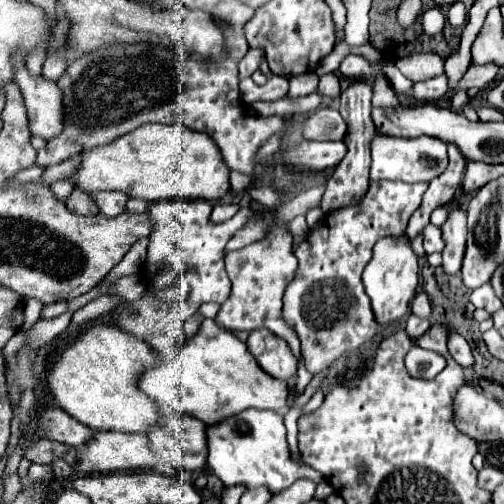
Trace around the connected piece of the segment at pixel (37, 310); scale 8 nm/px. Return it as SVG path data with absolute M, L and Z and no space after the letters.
M25 299L25 325L23 327L29 327L31 323L35 323L37 317L41 315L41 309L43 309L43 303L41 301Z

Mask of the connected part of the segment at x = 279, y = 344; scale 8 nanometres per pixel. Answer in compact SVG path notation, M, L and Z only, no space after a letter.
M253 329L247 337L247 347L271 377L287 381L295 375L297 359L289 345L281 337L275 337L269 329Z

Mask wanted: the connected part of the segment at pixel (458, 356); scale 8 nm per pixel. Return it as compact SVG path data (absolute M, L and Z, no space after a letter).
M453 333L453 335L449 337L449 353L453 355L453 359L455 359L461 367L471 367L471 369L473 369L475 359L473 359L473 355L471 355L469 343L467 343L461 335Z

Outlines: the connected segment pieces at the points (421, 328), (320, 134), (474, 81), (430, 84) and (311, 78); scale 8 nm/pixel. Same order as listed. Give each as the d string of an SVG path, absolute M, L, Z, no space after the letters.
M409 315L407 317L407 327L405 327L405 331L411 335L411 337L419 337L419 335L423 335L427 329L429 329L429 319L423 319L423 317L417 317L417 315Z
M321 107L303 119L301 131L307 141L341 141L345 135L345 121L333 107Z
M471 63L467 73L463 75L461 83L459 83L459 89L461 87L467 87L467 89L485 89L499 73L501 65L497 63L485 63L485 65L477 65L477 63Z
M441 75L441 77L433 77L427 81L415 83L411 97L417 103L439 103L439 99L443 97L445 91L447 91L447 77Z
M305 73L305 75L297 75L289 79L289 99L299 99L299 97L307 97L311 93L317 91L317 81L319 75L317 73Z

